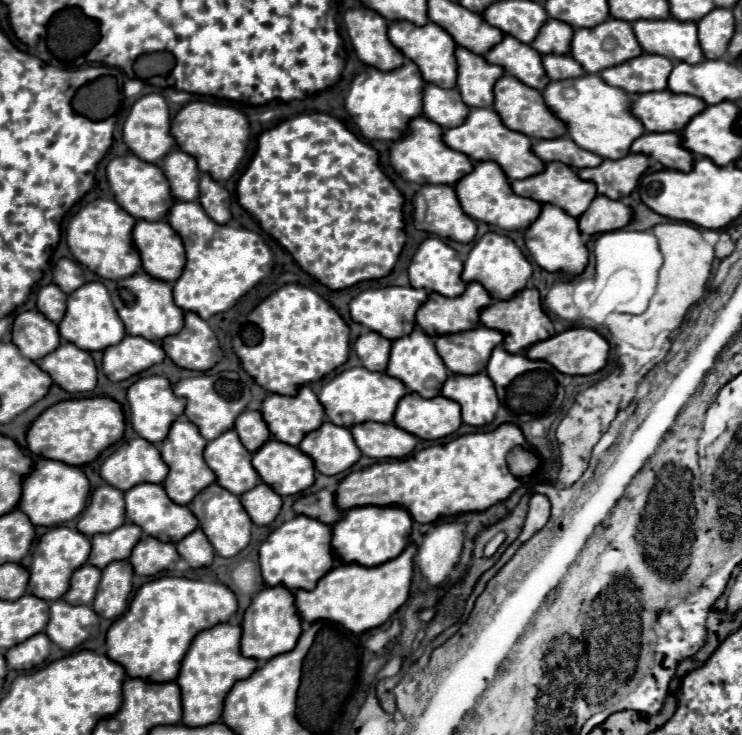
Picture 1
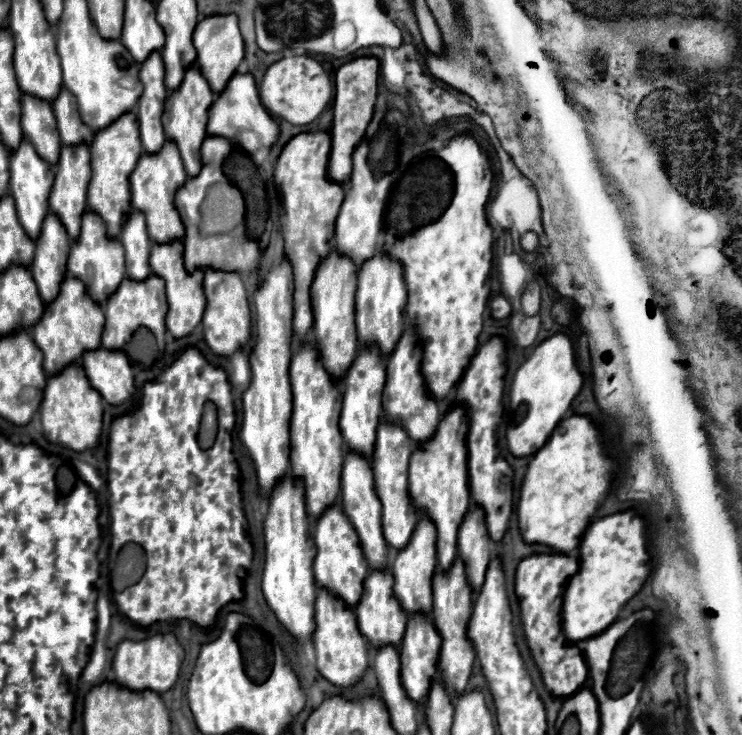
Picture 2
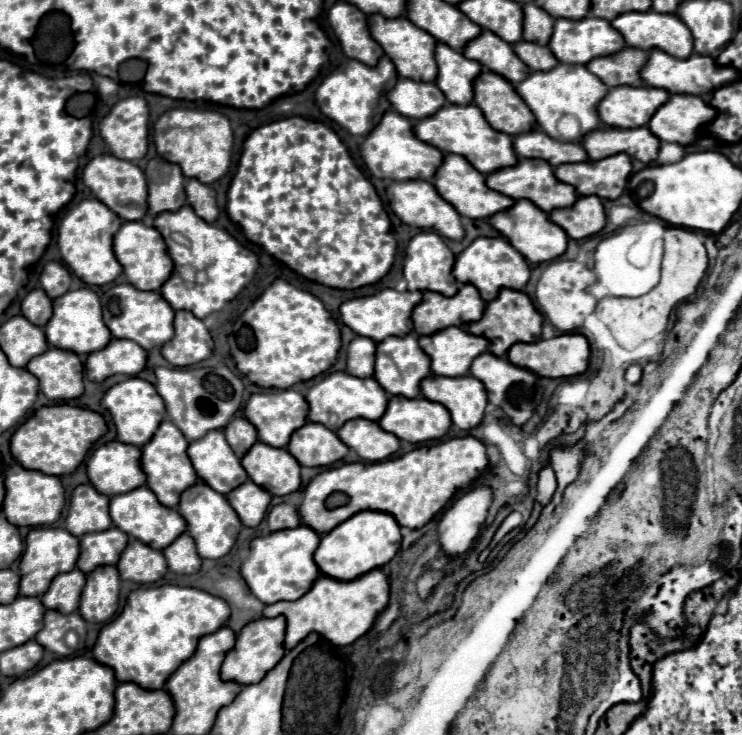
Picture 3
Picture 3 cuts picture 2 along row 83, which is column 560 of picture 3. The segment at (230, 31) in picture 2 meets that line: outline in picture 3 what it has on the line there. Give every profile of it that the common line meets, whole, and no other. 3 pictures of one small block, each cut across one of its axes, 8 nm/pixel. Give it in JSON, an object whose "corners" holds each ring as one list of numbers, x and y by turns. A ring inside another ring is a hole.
{"corners":[[580,196,572,206,552,210,550,220,558,224,570,238,582,240,602,230,606,216,598,196]]}

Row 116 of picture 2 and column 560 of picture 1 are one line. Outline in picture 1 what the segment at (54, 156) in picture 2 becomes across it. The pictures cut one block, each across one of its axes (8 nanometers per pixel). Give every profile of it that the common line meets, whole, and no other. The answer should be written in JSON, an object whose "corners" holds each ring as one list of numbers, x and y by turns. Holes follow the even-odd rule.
{"corners":[[548,20,544,28,540,28,536,40,530,44,540,54,570,54,574,28,560,20]]}

